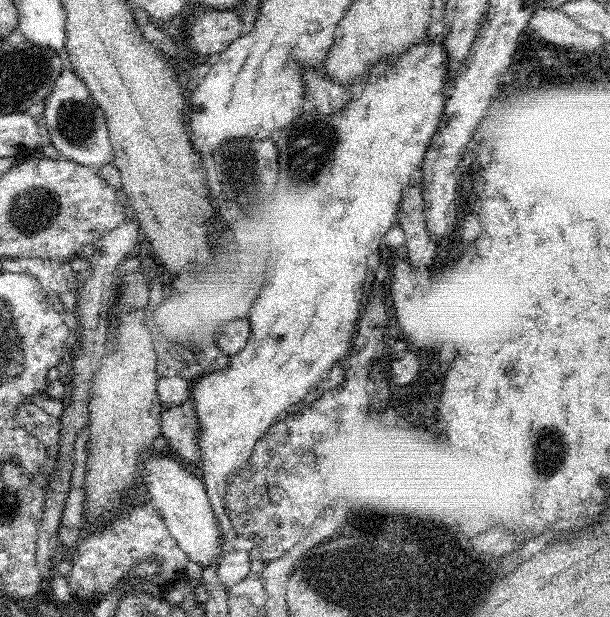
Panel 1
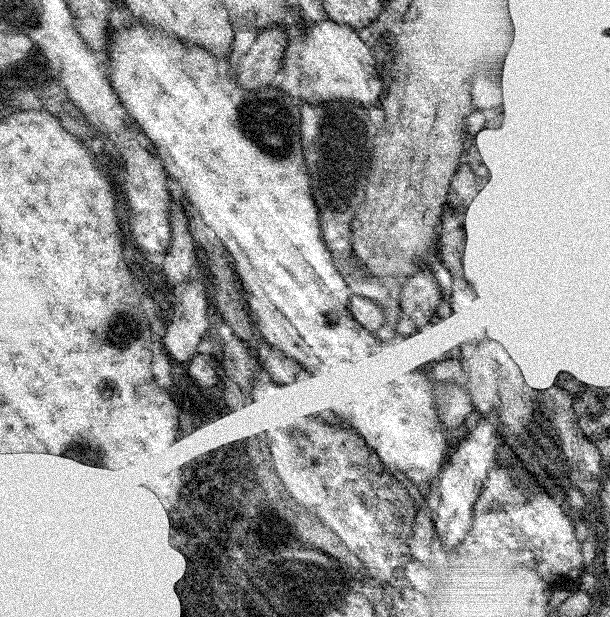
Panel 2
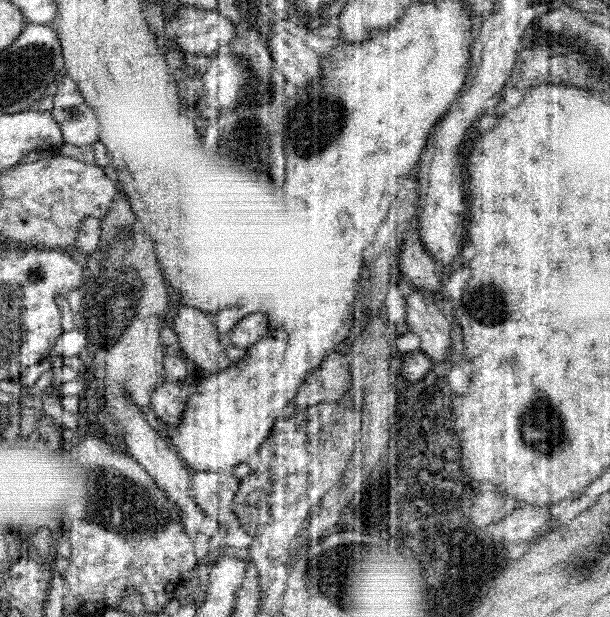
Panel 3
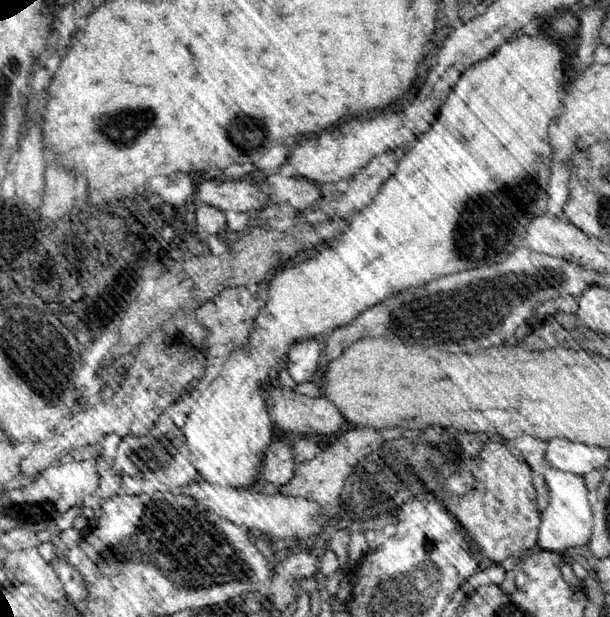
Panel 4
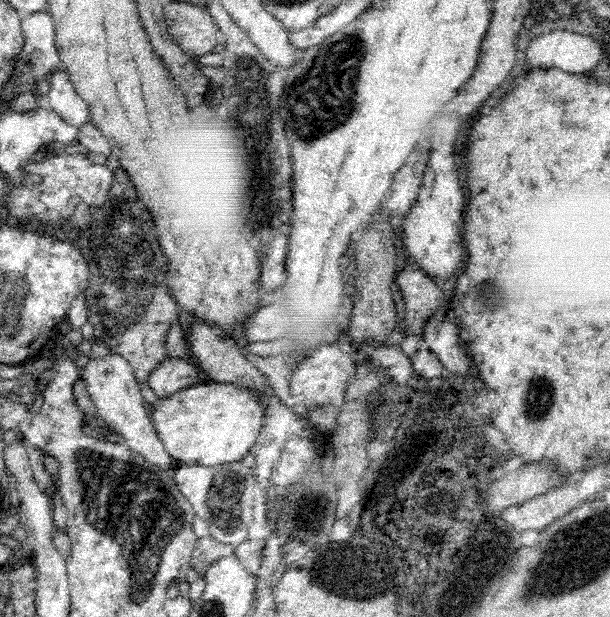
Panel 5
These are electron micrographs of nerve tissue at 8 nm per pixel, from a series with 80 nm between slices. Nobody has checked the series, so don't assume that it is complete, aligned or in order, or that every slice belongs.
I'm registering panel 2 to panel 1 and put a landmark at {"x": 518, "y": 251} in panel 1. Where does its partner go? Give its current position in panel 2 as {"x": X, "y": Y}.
{"x": 81, "y": 271}

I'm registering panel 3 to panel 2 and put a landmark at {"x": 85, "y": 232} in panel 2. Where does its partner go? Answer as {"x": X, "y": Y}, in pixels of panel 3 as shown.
{"x": 508, "y": 215}

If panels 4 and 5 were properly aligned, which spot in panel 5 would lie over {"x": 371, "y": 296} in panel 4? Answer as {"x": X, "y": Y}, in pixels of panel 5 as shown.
{"x": 293, "y": 241}

